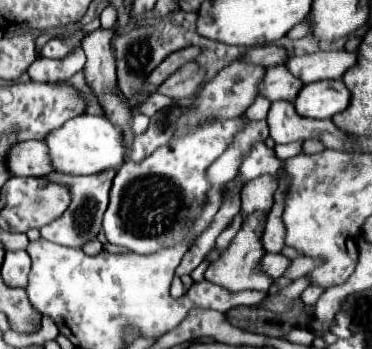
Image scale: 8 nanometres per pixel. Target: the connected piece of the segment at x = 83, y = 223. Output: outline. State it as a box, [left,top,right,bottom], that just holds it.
[40,168,116,248]

